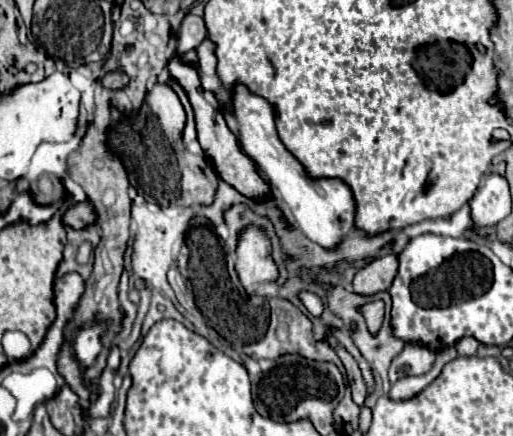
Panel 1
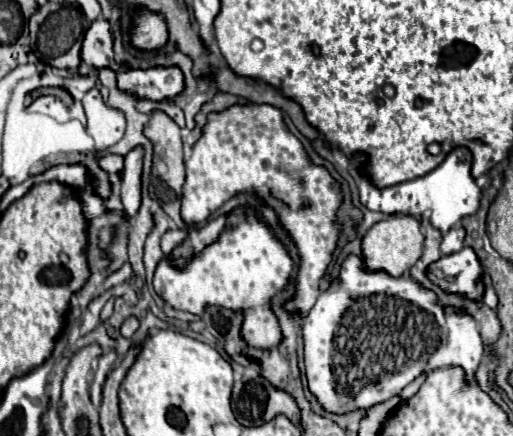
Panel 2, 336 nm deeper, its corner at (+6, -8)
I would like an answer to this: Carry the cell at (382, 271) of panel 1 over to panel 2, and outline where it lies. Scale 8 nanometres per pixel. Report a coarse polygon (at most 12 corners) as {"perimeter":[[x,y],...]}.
{"perimeter":[[390,216],[362,238],[364,266],[402,276],[422,256],[414,216]]}

